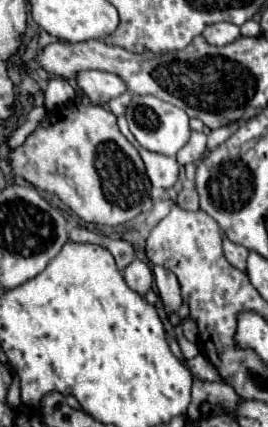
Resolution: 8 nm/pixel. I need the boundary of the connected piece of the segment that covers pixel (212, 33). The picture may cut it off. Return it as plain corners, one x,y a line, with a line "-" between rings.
215,23
215,25
207,25
203,31
203,39
209,45
227,45
233,43
239,37
239,27
233,23

